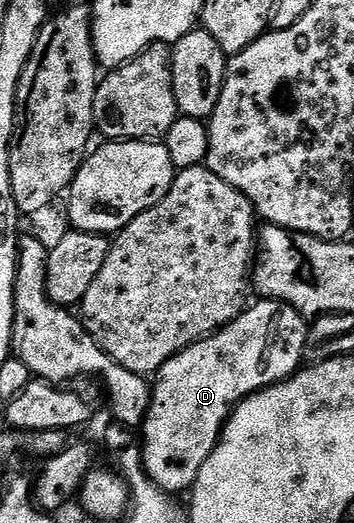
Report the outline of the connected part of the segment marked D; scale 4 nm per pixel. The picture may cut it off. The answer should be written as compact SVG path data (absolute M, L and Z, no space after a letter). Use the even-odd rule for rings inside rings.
M264 298L250 303L244 312L239 314L227 326L217 329L202 340L196 340L179 354L172 356L155 373L151 387L151 406L145 415L145 423L139 429L141 441L141 461L145 464L145 473L163 491L170 494L188 493L192 489L195 478L199 478L199 470L203 470L203 462L211 458L211 450L215 450L225 422L229 415L237 409L238 404L251 394L279 384L302 367L305 358L305 339L309 333L307 321L289 304L278 300Z

